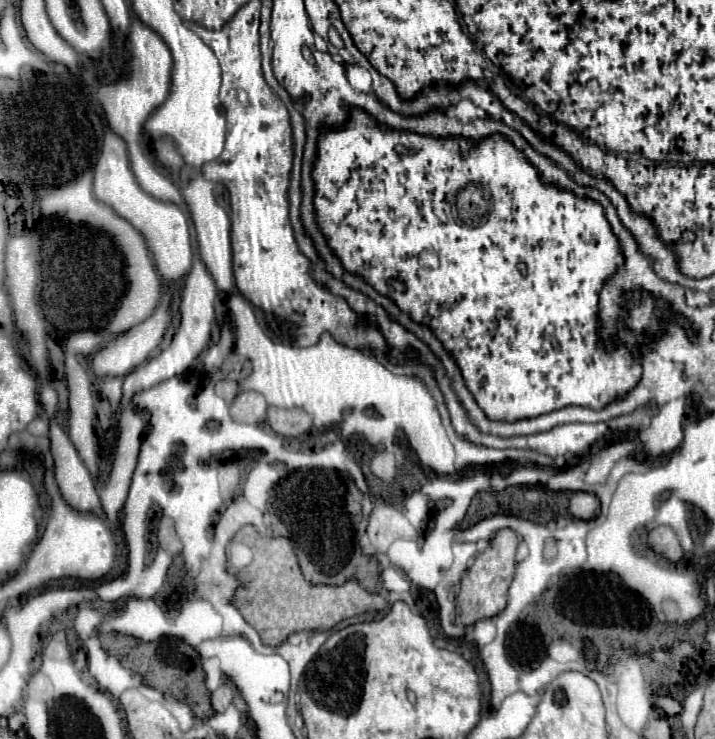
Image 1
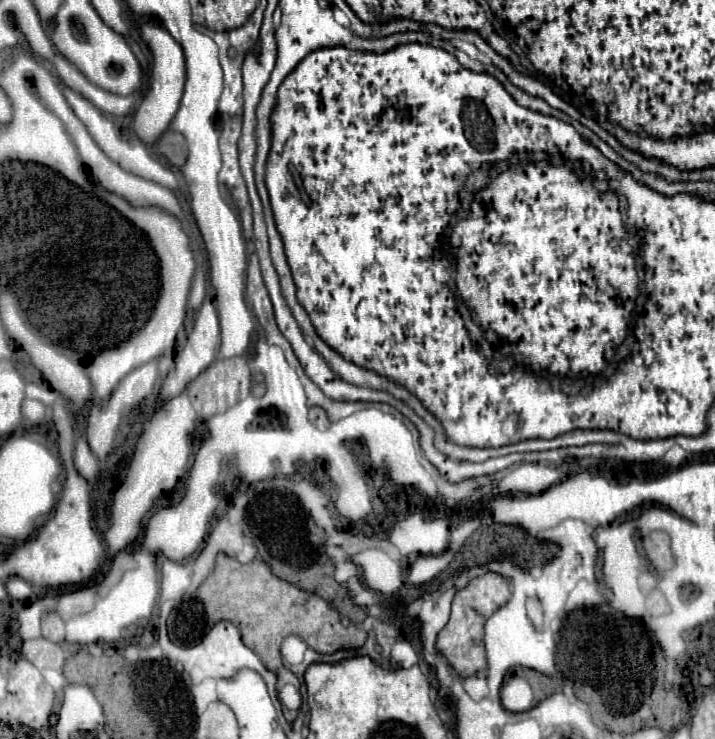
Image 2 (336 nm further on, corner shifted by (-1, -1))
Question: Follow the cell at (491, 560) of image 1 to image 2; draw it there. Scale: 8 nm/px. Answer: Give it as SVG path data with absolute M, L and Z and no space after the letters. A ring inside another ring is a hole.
M487 572L483 576L473 578L465 588L461 588L451 604L451 618L447 626L439 632L437 648L443 656L447 656L453 670L461 676L471 676L485 668L485 622L487 618L499 610L509 600L509 580L497 572Z

